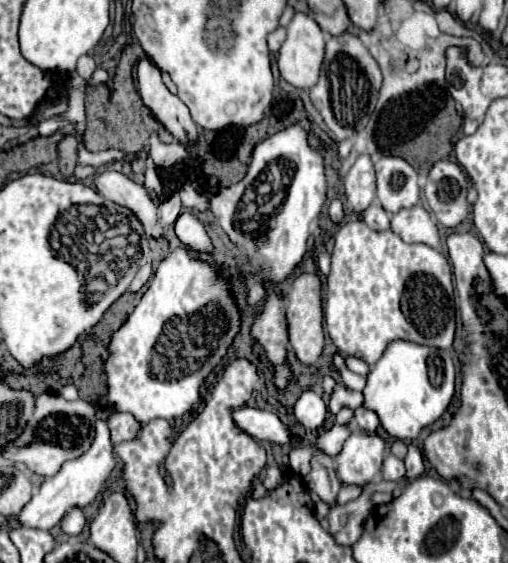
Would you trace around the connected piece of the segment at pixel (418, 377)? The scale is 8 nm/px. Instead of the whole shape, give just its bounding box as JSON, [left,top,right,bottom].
[363,341,456,441]

